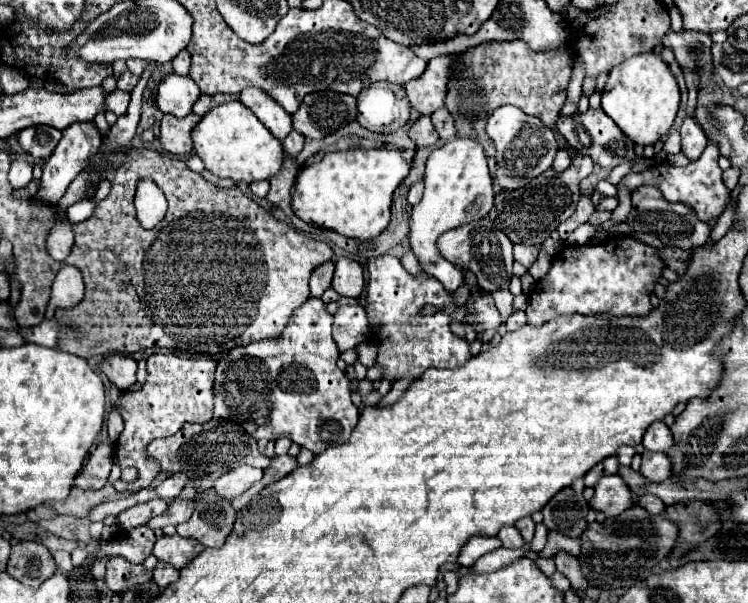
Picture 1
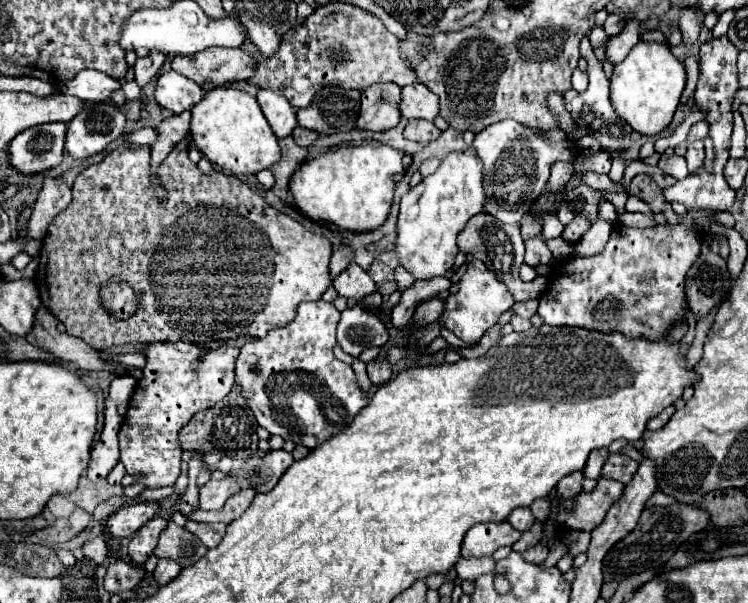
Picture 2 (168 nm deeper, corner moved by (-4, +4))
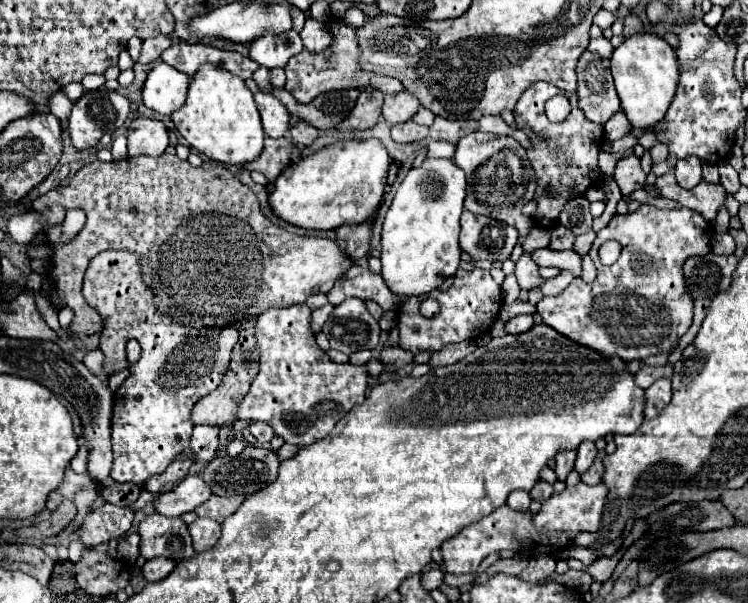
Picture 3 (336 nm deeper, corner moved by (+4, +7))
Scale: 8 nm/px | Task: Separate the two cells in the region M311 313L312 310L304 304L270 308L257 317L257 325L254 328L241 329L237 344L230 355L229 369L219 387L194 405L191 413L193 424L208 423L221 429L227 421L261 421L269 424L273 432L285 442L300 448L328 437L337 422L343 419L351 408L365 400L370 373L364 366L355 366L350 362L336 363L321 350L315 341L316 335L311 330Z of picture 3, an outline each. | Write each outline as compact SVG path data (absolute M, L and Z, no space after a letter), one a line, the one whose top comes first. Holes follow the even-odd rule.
M304 304L266 309L256 319L258 374L243 397L237 420L265 422L285 442L300 448L328 437L337 422L366 398L369 370L352 363L336 363L321 350L311 330L312 310Z
M253 327L241 329L237 344L230 355L229 369L225 373L219 387L211 393L199 399L194 405L191 416L194 425L208 423L221 429L225 423L237 420L237 409L245 395L247 395L253 383L254 377L257 376L259 366L259 352L257 347L256 336Z

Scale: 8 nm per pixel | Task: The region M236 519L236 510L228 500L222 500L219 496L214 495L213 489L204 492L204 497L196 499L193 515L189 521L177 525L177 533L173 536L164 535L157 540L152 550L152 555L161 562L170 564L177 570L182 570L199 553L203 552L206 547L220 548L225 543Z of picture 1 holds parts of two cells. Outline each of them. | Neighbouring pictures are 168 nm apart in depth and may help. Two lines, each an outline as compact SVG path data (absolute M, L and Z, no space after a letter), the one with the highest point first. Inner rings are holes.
M213 489L196 499L193 515L189 521L177 525L177 535L193 538L203 546L220 548L225 543L236 519L236 510L228 500L214 495Z
M177 534L164 535L155 542L152 555L157 560L170 564L173 568L181 571L205 548L206 546L193 538L185 538Z

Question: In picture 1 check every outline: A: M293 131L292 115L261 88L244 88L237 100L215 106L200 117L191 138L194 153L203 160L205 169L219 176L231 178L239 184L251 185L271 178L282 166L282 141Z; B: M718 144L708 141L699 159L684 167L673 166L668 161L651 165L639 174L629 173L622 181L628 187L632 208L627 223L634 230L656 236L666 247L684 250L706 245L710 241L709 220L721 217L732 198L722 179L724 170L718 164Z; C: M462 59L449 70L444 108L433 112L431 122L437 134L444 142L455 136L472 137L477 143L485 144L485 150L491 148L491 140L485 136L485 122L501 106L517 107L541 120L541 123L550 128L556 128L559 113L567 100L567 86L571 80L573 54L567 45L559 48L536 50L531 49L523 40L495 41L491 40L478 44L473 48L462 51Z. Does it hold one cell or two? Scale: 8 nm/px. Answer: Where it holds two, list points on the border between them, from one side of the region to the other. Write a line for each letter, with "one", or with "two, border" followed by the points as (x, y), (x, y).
A: two, border (237, 99), (259, 120), (281, 141)
B: two, border (630, 191), (644, 184), (654, 185), (667, 199), (684, 203), (699, 219), (707, 223)
C: two, border (444, 106), (445, 110), (452, 117), (456, 135)

